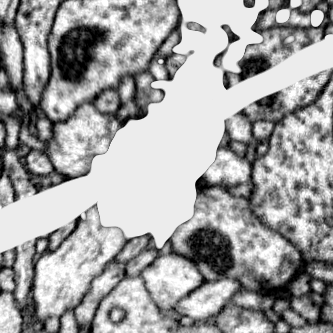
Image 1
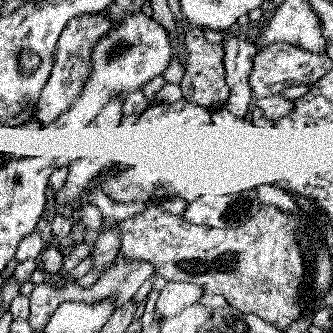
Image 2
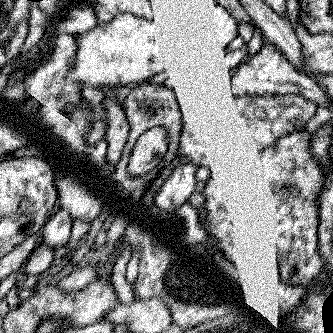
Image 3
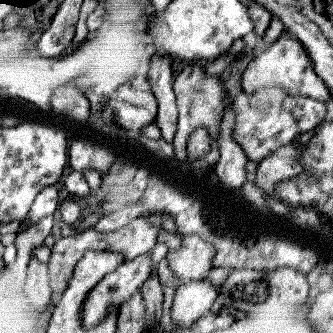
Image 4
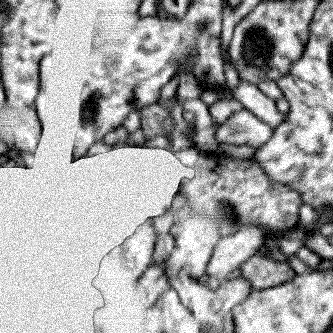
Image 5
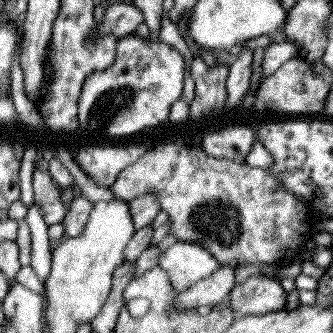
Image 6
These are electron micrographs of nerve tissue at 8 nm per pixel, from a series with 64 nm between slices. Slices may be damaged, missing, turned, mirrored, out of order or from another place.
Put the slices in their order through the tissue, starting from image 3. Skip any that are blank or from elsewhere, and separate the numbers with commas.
3, 4, 2, 6, 1, 5

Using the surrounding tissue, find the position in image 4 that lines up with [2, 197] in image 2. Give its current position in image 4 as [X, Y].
[19, 156]

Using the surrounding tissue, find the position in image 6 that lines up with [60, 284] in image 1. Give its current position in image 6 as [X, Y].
[79, 278]

